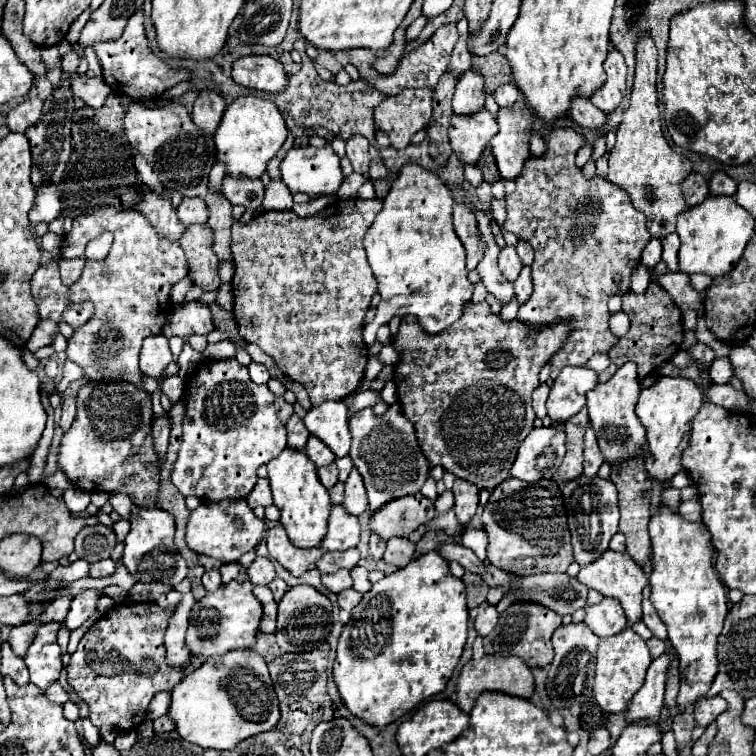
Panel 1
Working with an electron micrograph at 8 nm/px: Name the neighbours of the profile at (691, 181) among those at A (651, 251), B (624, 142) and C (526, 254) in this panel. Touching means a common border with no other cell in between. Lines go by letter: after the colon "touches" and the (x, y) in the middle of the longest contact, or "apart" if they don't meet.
A: apart
B: touches (681, 190)
C: apart

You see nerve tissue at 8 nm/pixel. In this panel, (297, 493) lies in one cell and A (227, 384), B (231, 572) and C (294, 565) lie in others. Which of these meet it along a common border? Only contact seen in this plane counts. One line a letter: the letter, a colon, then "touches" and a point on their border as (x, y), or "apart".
A: touches (276, 455)
B: apart
C: touches (291, 541)

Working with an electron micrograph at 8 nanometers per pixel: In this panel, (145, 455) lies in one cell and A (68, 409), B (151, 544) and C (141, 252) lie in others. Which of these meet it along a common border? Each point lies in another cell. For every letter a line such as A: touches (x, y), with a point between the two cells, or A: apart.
A: touches (75, 415)
B: touches (146, 507)
C: touches (119, 381)

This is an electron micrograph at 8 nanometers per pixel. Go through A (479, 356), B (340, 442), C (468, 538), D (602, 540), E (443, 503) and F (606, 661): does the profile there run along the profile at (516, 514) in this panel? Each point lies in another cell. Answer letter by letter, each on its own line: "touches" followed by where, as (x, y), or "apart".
A: touches (500, 483)
B: apart
C: touches (487, 541)
D: touches (567, 522)
E: apart
F: apart

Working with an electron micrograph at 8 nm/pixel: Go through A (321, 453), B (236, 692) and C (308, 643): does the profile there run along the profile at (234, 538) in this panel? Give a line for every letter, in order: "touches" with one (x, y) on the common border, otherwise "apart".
A: apart
B: apart
C: apart

